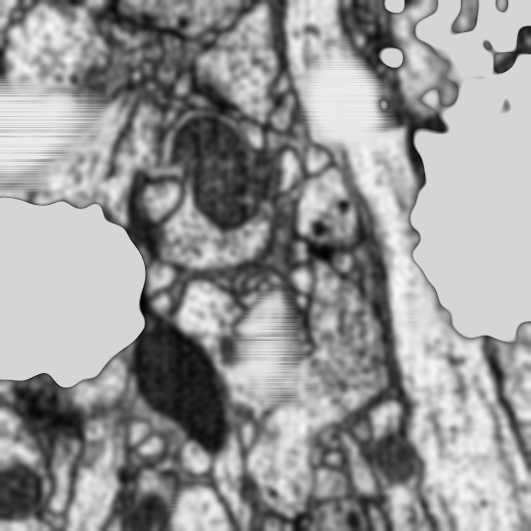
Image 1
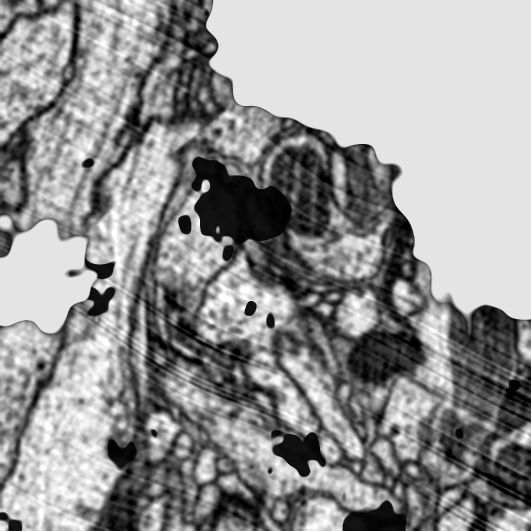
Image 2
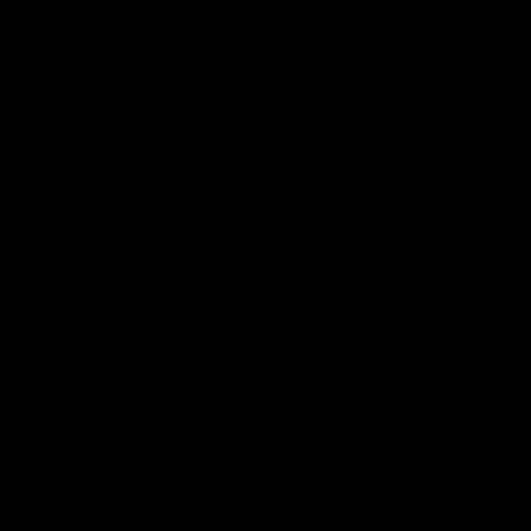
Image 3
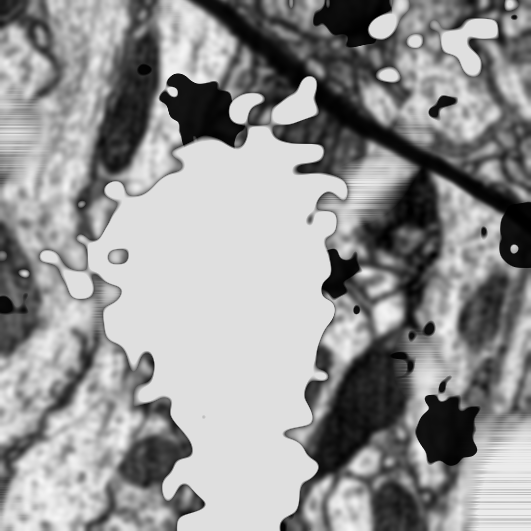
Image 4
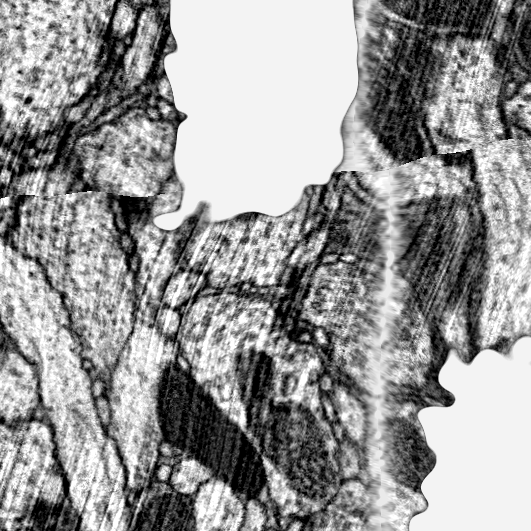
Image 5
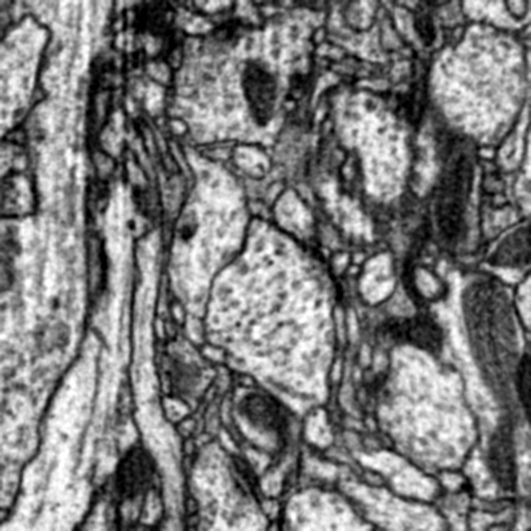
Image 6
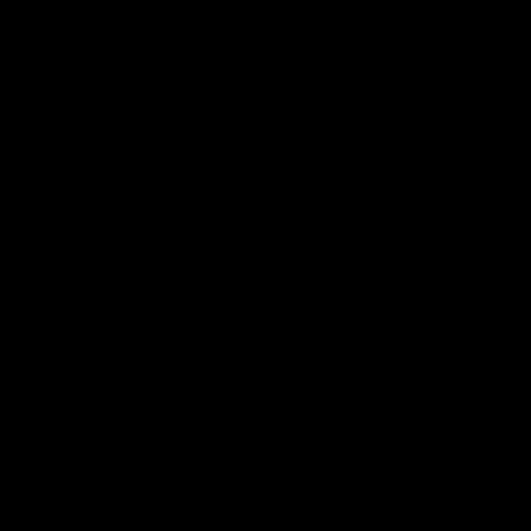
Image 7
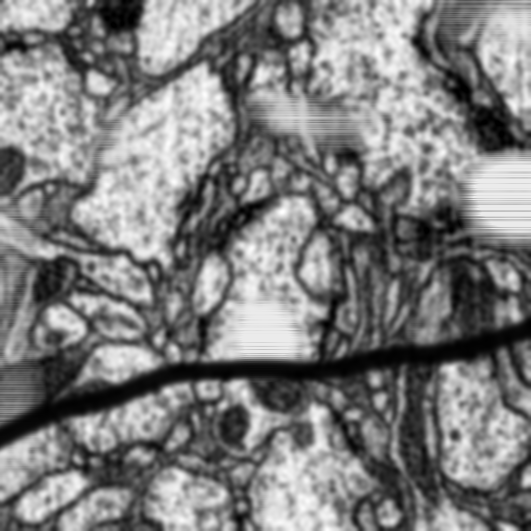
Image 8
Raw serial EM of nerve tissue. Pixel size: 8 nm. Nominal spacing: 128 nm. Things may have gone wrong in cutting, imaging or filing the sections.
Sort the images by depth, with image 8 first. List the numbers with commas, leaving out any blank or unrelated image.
8, 6, 2, 1, 4, 5

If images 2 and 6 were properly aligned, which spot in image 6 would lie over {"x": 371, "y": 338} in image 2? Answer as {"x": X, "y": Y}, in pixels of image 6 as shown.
{"x": 375, "y": 314}

